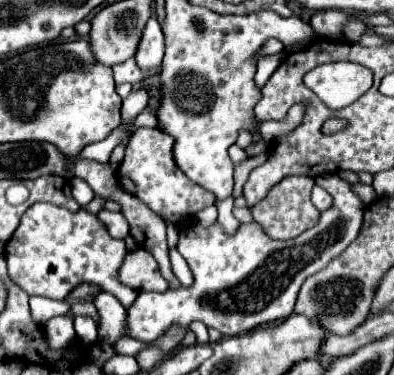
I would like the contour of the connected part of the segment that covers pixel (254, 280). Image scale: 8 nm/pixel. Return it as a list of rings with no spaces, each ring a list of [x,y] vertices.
[[[323,174],[315,178],[315,182],[333,196],[333,206],[321,212],[315,228],[309,228],[297,238],[273,240],[257,222],[241,224],[233,236],[227,236],[221,224],[183,230],[179,234],[177,250],[179,254],[185,254],[185,260],[189,262],[195,278],[193,286],[167,292],[139,292],[137,300],[127,310],[127,336],[149,342],[161,336],[171,324],[177,322],[187,328],[193,320],[217,328],[223,336],[235,336],[291,316],[303,280],[337,258],[355,236],[359,236],[363,226],[365,204],[353,192],[349,182],[337,174]]]

